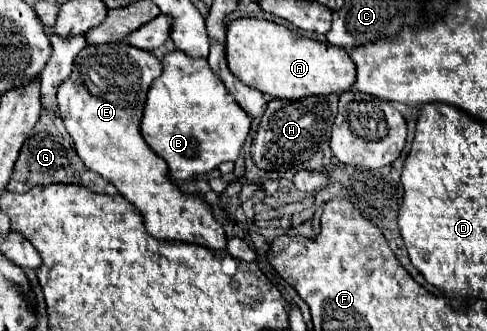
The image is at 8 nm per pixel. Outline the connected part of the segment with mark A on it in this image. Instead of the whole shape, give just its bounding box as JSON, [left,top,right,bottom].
[226,19,356,99]

